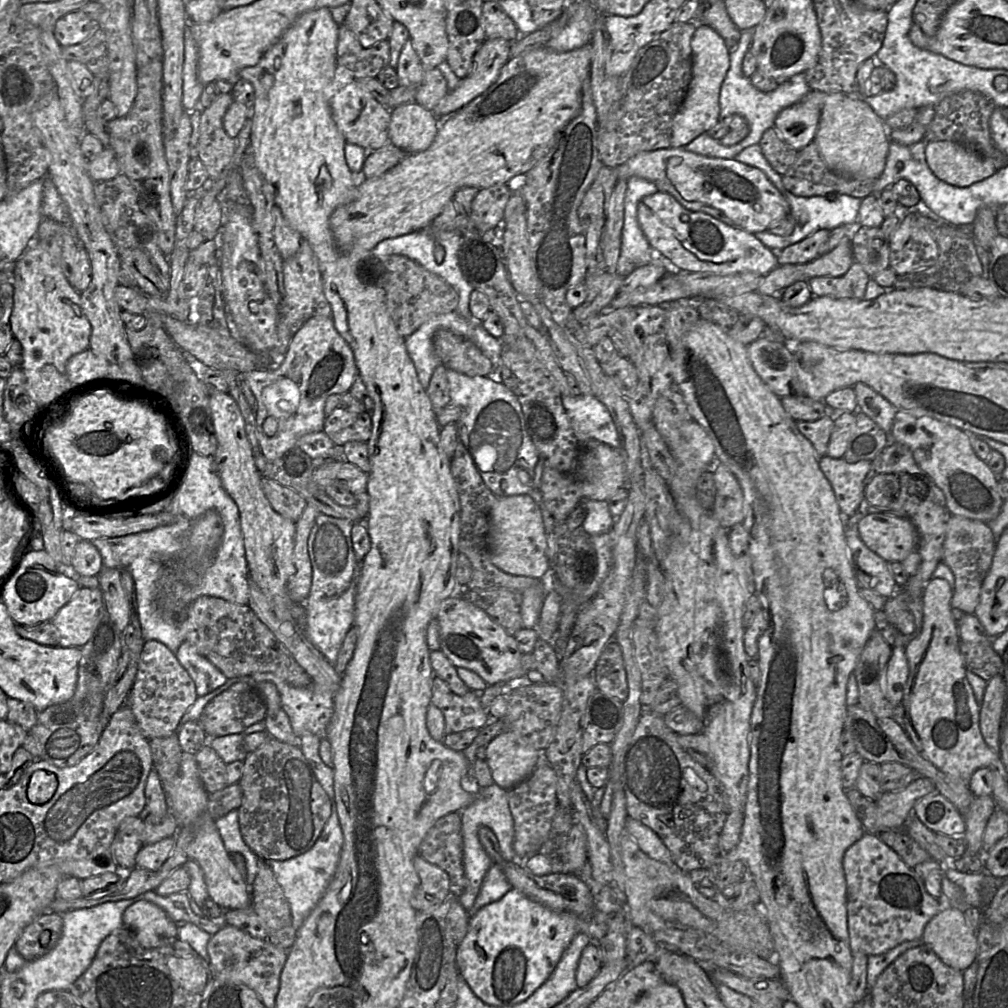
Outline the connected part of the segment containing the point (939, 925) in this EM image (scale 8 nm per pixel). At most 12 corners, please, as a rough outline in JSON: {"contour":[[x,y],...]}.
{"contour":[[958,907],[925,926],[922,944],[947,966],[977,962],[977,931]]}

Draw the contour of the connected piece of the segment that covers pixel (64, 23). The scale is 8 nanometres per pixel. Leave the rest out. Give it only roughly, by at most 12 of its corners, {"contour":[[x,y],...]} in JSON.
{"contour":[[82,11],[58,19],[52,30],[61,47],[89,38],[98,23]]}

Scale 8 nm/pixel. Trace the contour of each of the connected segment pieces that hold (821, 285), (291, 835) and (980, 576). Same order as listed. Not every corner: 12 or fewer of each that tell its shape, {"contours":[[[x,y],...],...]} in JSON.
{"contours":[[[854,262],[842,276],[808,280],[813,297],[863,299],[871,277]],[[300,748],[245,758],[240,832],[262,860],[306,852],[331,801]],[[952,516],[941,560],[954,575],[951,606],[973,614],[996,536]]]}

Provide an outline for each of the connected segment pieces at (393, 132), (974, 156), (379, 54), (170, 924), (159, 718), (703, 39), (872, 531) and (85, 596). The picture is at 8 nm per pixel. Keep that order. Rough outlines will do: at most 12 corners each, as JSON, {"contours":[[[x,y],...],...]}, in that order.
{"contours":[[[416,102],[391,110],[389,141],[427,150],[441,121]],[[953,141],[926,142],[939,179],[968,187],[997,171]],[[339,25],[337,65],[376,78],[390,61],[388,40],[361,45]],[[138,900],[123,925],[151,949],[178,936],[177,924],[157,905]],[[145,641],[126,701],[143,735],[174,734],[197,698],[168,647]],[[706,23],[691,40],[692,79],[672,148],[720,120],[730,49]],[[871,513],[858,523],[863,543],[887,562],[918,545],[910,520]],[[80,587],[51,621],[59,646],[84,646],[95,631],[100,587]]]}

